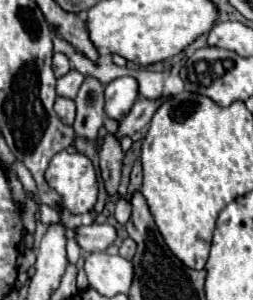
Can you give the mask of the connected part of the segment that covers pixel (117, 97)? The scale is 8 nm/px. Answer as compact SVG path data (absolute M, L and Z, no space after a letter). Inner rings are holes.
M119 77L105 87L105 113L121 121L133 107L139 95L139 85L133 77Z

